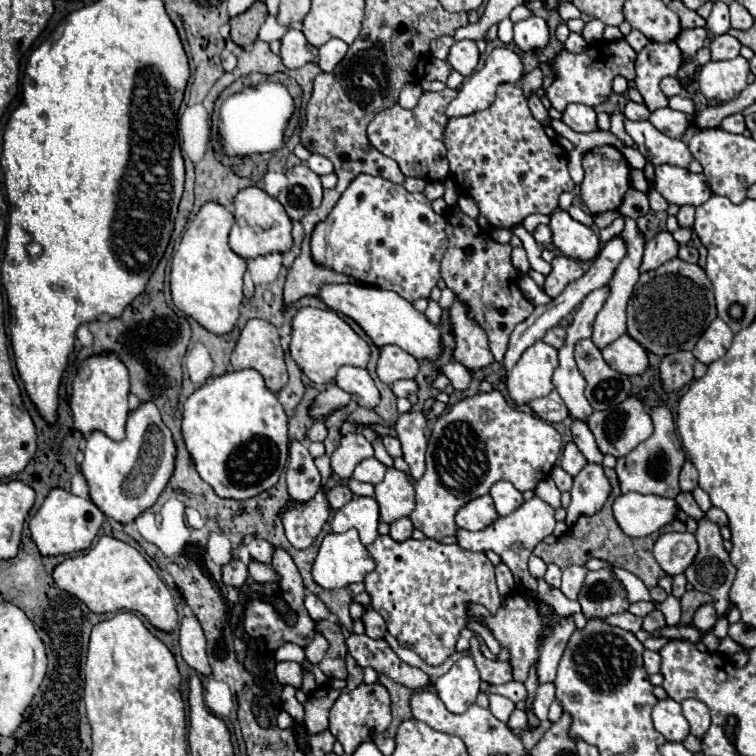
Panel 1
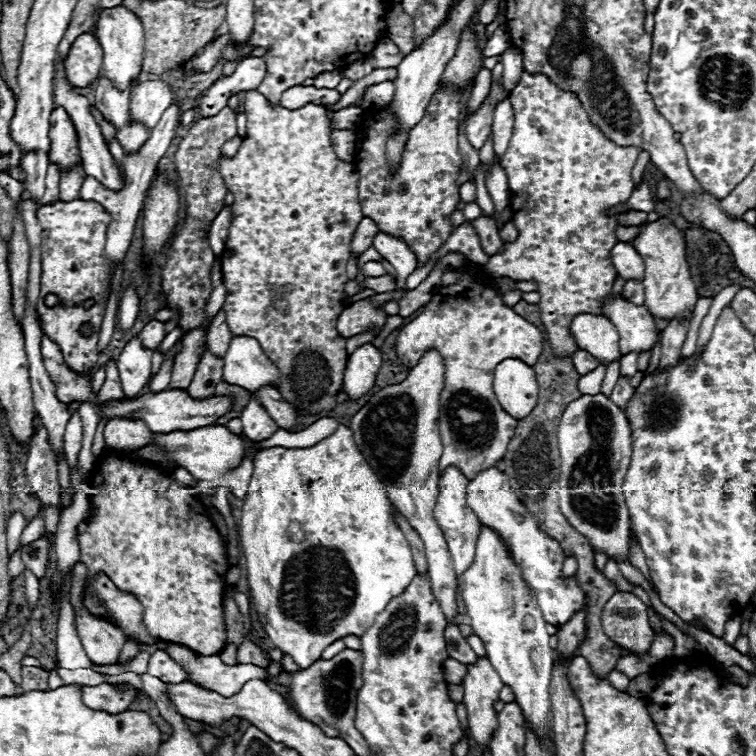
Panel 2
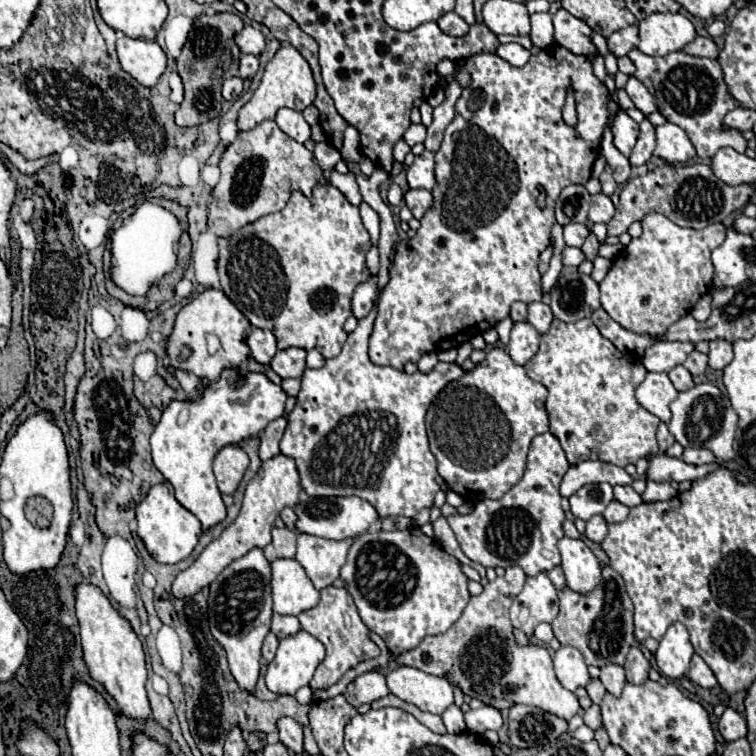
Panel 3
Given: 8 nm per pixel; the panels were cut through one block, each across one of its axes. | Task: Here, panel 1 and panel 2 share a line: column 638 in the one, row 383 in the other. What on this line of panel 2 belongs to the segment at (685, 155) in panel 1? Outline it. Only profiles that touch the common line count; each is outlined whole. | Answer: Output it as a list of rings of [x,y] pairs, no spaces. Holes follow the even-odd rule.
[[[138,336],[132,338],[118,356],[118,372],[122,390],[126,396],[136,396],[144,386],[152,382],[152,350],[142,348]]]

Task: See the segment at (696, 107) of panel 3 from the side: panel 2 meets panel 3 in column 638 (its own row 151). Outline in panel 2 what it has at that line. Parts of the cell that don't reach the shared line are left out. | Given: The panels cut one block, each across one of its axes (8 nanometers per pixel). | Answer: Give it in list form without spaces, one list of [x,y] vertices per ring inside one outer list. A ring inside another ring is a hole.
[[[56,108],[50,116],[50,162],[56,162],[60,170],[68,170],[74,164],[82,164],[78,134],[64,108]]]

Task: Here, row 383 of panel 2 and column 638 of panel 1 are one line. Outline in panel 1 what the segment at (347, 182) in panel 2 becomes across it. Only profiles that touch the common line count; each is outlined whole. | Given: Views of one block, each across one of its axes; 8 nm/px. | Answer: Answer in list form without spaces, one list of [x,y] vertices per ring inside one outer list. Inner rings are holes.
[[[672,258],[640,276],[628,304],[628,334],[648,352],[666,356],[678,350],[692,350],[714,318],[714,290],[706,272],[698,264]]]

